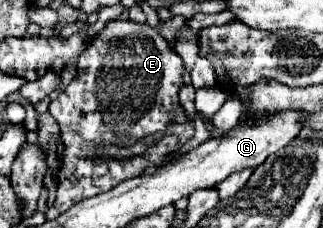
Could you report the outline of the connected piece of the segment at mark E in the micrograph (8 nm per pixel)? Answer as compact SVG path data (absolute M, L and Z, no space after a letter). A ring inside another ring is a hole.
M112 20L104 26L104 30L86 46L86 50L78 56L78 74L76 78L58 94L56 100L50 102L50 114L60 122L62 140L64 140L64 160L58 174L58 194L54 206L60 212L66 212L74 204L82 202L84 198L102 194L116 184L136 178L142 174L146 166L162 166L164 156L178 150L184 142L194 136L194 126L188 122L180 122L178 126L170 126L170 122L178 120L180 114L170 114L172 110L180 108L178 90L182 86L182 72L184 64L182 58L172 50L172 46L160 36L160 32L148 24L138 24L132 20ZM164 130L164 138L152 146L146 154L130 160L114 160L114 162L90 162L90 154L98 154L100 142L110 142L116 146L130 146L138 142L146 134L154 134Z

